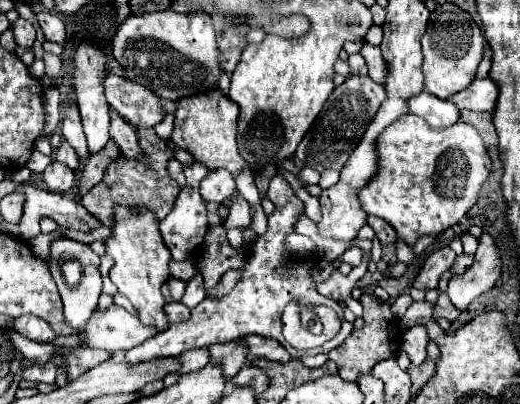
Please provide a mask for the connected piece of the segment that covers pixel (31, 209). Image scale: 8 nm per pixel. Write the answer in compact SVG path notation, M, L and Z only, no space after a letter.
M19 185L19 191L25 193L25 211L21 217L21 229L23 231L33 229L33 233L21 233L23 239L33 239L39 235L41 231L39 221L43 217L53 219L61 227L83 233L101 227L99 219L95 219L91 213L87 213L87 209L81 203L69 199L67 195L35 189L31 185Z

